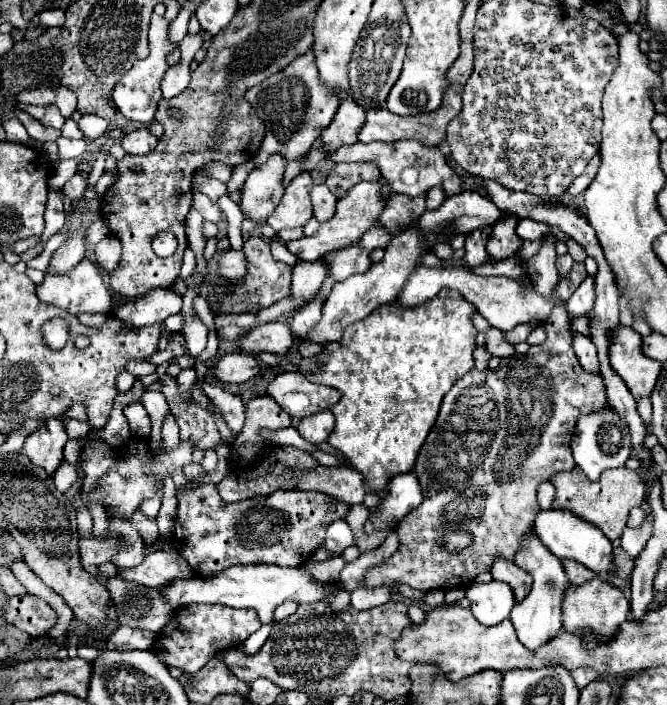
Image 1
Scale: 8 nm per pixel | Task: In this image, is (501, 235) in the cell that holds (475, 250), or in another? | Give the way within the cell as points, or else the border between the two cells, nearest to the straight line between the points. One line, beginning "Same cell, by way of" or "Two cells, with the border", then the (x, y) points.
Two cells, with the border (492, 226), (492, 233), (489, 236), (488, 243), (486, 244), (486, 252), (488, 252), (489, 257), (494, 262)

